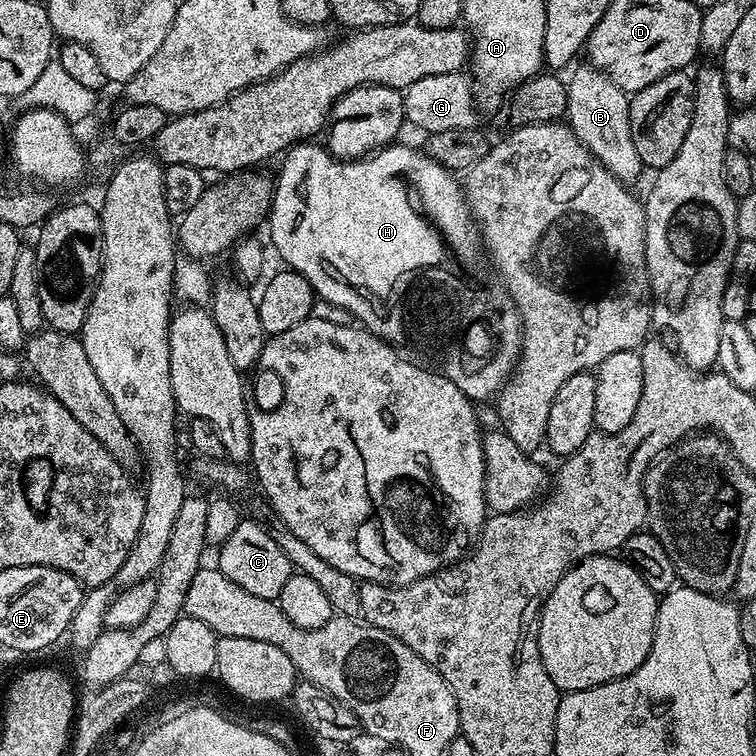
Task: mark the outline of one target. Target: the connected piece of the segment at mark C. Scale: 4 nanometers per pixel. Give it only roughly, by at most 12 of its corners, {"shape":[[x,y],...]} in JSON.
{"shape":[[241,519],[218,567],[258,598],[279,601],[290,558],[263,523]]}

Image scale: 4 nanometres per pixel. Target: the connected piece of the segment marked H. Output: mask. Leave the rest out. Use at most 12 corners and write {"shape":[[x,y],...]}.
{"shape":[[292,145],[266,229],[352,284],[440,260],[396,160]]}

